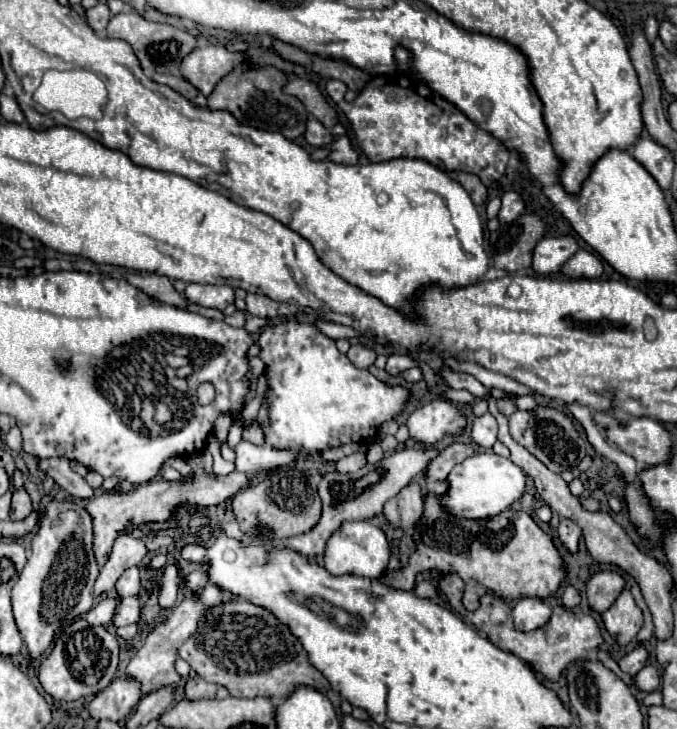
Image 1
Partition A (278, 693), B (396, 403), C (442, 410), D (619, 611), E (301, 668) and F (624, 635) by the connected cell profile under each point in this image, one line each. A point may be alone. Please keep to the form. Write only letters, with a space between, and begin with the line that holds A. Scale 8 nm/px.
A E
B
C
D F

